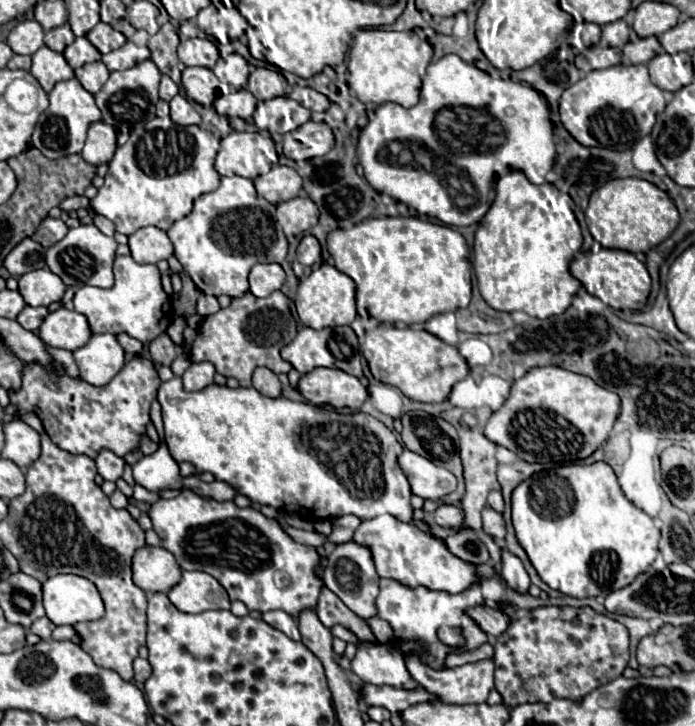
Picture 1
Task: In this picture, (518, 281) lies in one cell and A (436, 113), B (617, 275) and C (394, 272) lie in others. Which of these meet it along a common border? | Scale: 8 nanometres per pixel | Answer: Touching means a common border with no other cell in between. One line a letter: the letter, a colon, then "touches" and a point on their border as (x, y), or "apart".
A: touches (529, 180)
B: touches (570, 270)
C: touches (471, 261)

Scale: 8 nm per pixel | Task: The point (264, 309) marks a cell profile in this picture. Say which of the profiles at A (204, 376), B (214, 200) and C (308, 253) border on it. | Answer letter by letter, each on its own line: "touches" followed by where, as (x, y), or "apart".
A: touches (206, 361)
B: touches (240, 295)
C: apart

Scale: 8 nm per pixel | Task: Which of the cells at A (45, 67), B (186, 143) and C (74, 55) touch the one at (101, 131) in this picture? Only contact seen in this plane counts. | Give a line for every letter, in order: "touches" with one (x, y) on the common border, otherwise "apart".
A: apart
B: touches (113, 155)
C: apart

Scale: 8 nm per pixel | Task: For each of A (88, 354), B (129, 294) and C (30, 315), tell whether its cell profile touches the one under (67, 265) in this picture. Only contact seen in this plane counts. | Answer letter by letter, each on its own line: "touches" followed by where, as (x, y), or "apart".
A: apart
B: touches (101, 287)
C: apart

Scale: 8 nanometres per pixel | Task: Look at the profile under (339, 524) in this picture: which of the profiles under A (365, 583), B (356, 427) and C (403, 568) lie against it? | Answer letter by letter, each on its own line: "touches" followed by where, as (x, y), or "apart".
A: touches (344, 542)
B: touches (347, 514)
C: touches (355, 530)

